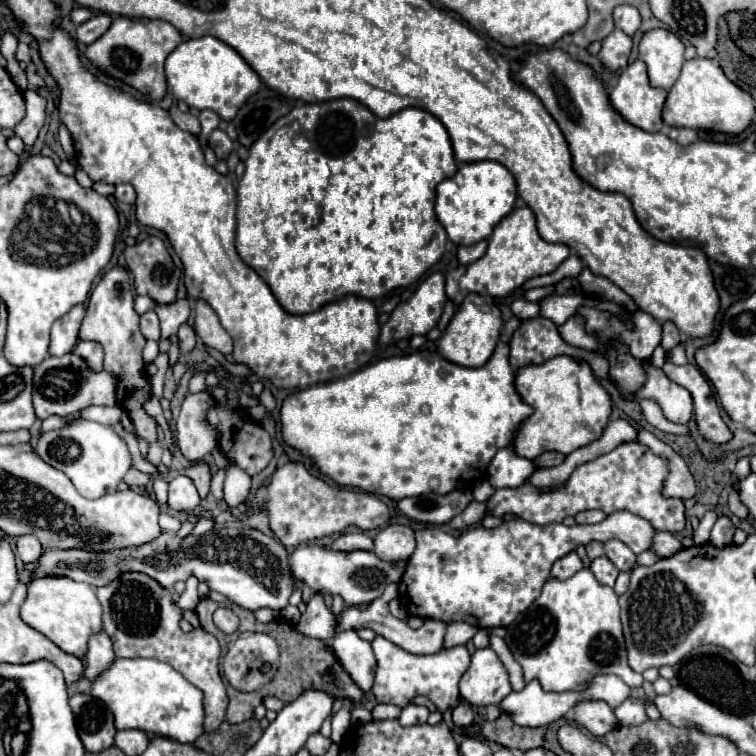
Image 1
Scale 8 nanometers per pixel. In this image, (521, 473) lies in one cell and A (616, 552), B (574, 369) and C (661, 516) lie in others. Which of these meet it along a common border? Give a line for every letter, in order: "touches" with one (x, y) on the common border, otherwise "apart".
A: apart
B: touches (519, 454)
C: touches (512, 488)

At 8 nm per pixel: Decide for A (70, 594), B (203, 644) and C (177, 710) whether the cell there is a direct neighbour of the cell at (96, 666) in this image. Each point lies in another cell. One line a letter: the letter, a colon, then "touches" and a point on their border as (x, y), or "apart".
A: touches (88, 641)
B: touches (111, 641)
C: touches (104, 669)

